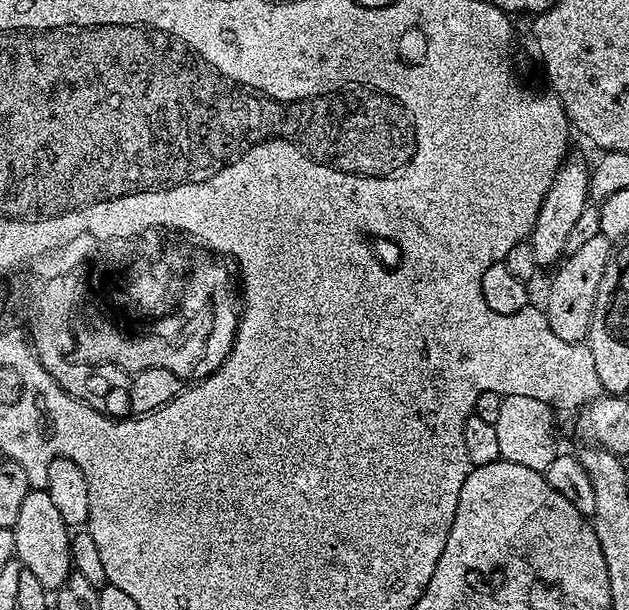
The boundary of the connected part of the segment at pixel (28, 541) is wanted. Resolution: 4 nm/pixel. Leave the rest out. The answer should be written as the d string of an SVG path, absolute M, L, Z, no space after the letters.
M30 490L22 501L22 510L18 513L16 534L16 559L42 582L45 590L61 588L66 578L74 570L70 554L70 530L62 522L54 501L47 490Z

